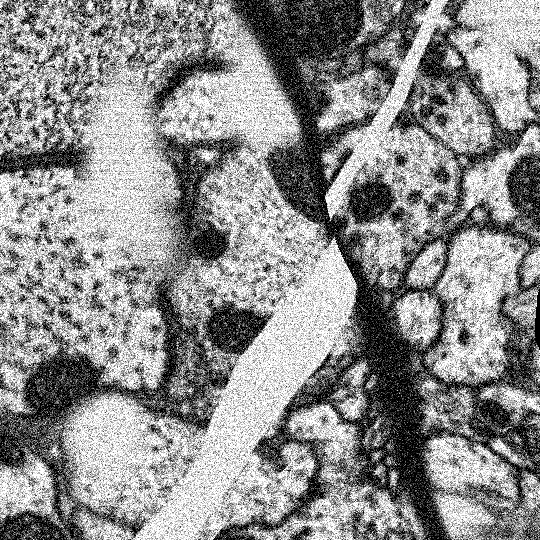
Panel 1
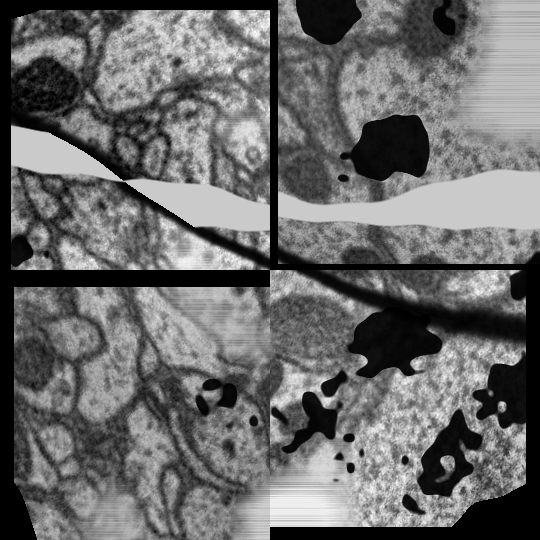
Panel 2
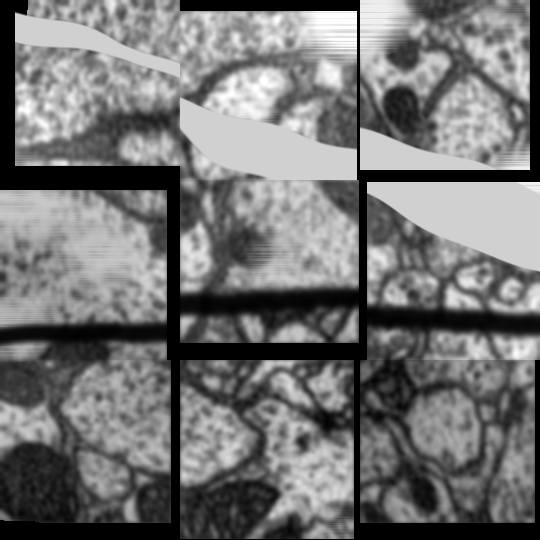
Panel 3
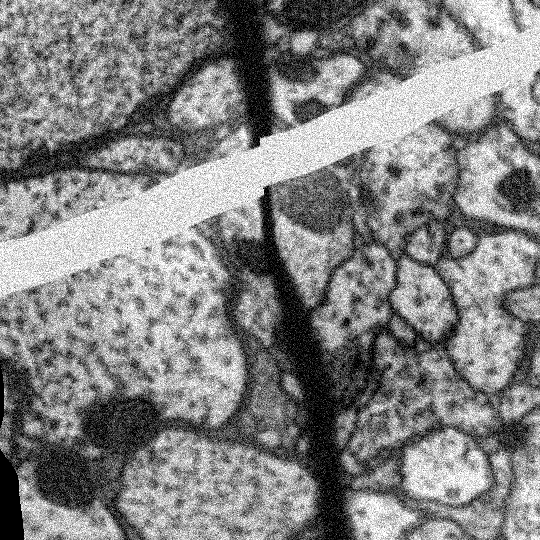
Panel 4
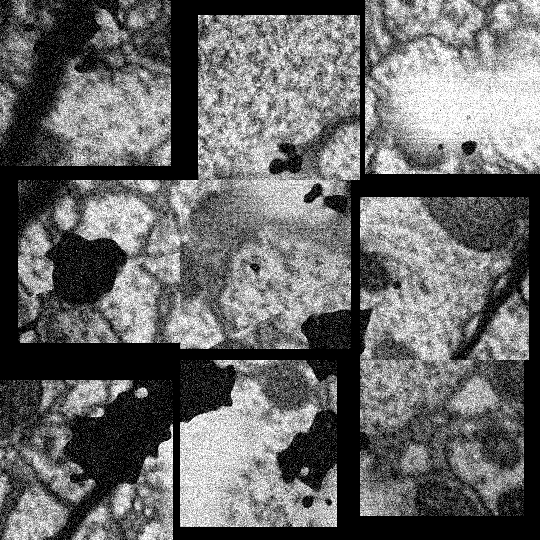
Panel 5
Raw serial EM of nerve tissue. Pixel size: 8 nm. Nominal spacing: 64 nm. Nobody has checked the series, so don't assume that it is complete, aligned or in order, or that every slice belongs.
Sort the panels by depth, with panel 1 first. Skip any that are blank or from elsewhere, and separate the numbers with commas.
1, 4, 3, 5, 2

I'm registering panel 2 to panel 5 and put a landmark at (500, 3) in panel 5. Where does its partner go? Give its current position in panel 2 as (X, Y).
(44, 242)

